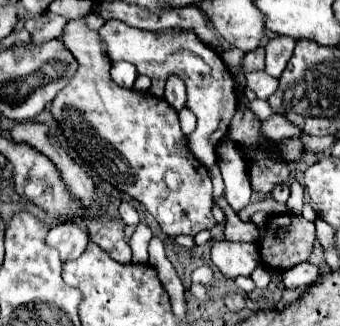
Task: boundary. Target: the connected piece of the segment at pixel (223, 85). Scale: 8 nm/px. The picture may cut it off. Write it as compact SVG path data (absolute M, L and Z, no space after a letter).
M110 19L102 25L98 33L106 41L108 57L112 61L120 59L128 61L138 69L140 75L148 75L152 79L148 91L154 97L160 97L164 93L164 85L170 75L182 77L188 91L188 109L198 119L196 131L188 135L188 145L198 161L202 161L206 167L212 167L216 163L216 147L226 137L230 119L236 111L234 81L226 65L222 63L220 55L214 53L208 45L204 45L192 31L180 31L180 29L140 31L122 21Z

